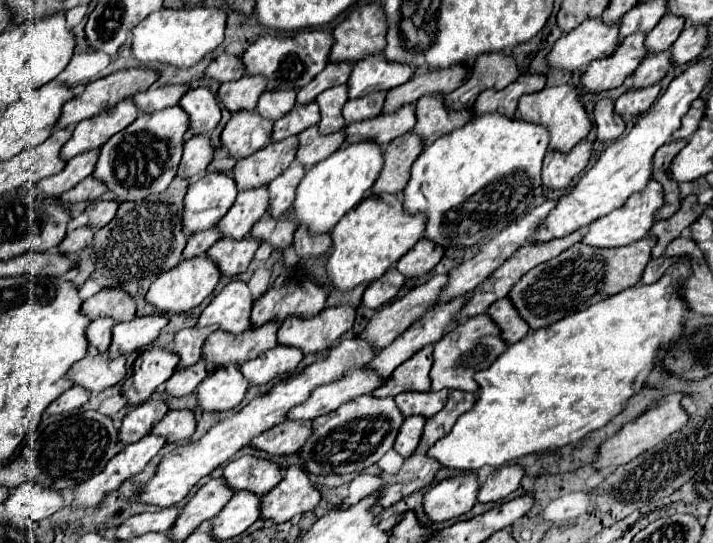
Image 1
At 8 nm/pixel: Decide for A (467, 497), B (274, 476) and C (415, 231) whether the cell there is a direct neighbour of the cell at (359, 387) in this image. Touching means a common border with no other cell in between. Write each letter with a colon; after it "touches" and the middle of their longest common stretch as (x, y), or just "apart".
A: apart
B: apart
C: apart

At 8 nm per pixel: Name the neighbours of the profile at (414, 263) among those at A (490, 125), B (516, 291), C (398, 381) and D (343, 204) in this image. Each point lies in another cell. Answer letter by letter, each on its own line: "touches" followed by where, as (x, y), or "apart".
A: touches (436, 242)
B: apart
C: apart
D: apart

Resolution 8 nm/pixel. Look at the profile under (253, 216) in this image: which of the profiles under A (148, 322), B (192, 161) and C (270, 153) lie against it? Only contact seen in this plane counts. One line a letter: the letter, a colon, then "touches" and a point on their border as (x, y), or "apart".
A: apart
B: apart
C: touches (253, 188)

